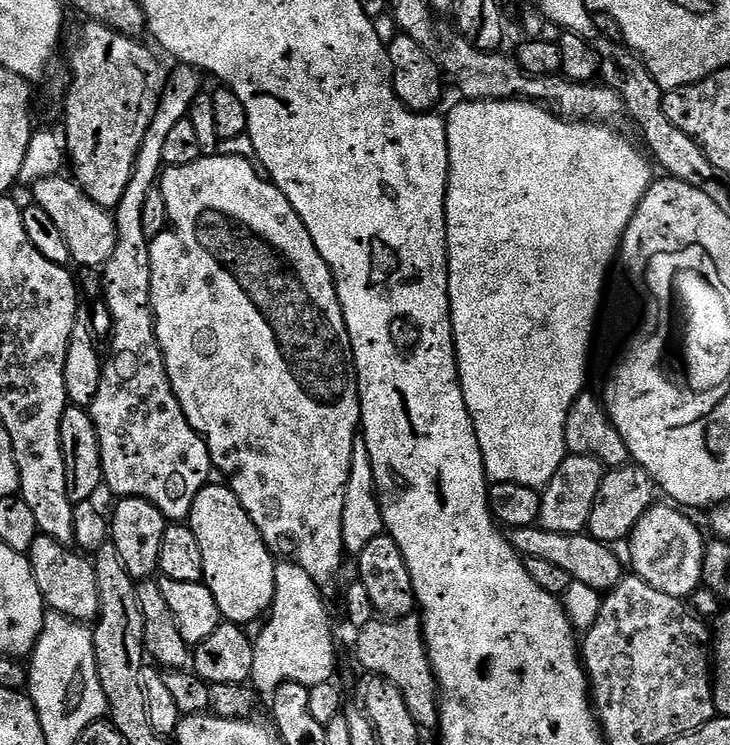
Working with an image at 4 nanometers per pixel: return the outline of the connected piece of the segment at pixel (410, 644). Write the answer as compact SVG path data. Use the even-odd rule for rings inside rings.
M413 614L397 620L373 618L356 635L356 660L364 667L365 673L381 676L398 686L414 722L421 729L435 729L440 723L440 689L436 686L436 676L428 661L428 651L424 645L424 632L419 615Z

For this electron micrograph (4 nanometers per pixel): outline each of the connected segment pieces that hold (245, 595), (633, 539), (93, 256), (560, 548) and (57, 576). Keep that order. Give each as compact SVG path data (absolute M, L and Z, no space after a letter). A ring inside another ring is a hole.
M215 482L205 484L198 494L198 498L194 498L190 527L198 538L198 546L202 546L203 584L208 587L210 594L214 594L214 602L218 602L221 617L227 623L247 626L259 621L262 614L271 609L274 590L276 589L278 560L266 546L262 534L258 534L258 526L254 526L254 522L250 522L250 514L246 514L242 502L238 502L238 498L232 493L231 488L223 483L220 484L215 484Z
M653 503L652 508L638 518L626 541L627 559L630 561L631 571L650 582L654 590L662 590L662 594L670 594L670 598L684 600L689 593L701 591L706 539L696 529L695 522L690 517L683 516L688 514L671 503L660 503Z
M67 175L42 178L37 184L31 185L31 203L42 206L50 219L58 226L62 238L66 238L66 246L70 246L71 263L81 264L84 268L103 269L105 262L114 254L116 245L116 222L109 209L98 206L82 191L75 179Z
M539 526L513 528L507 533L508 541L523 558L543 558L554 566L566 570L573 582L590 586L590 590L606 594L626 575L626 564L616 557L615 547L598 542L587 534L554 534Z
M39 535L34 542L32 549L27 552L29 562L34 570L34 578L38 582L38 590L42 590L42 598L45 605L53 612L60 612L63 616L69 616L72 620L81 622L95 621L100 615L100 599L98 598L98 578L94 578L94 566L87 555L65 546L54 538L46 535Z

